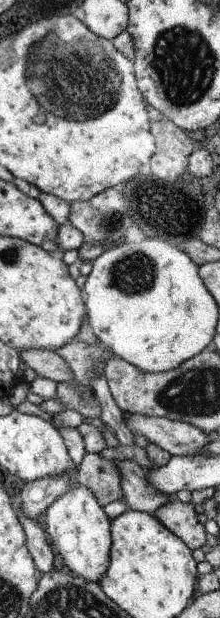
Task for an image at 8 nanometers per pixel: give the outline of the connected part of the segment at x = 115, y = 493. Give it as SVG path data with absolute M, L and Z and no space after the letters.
M98 454L84 456L77 465L77 483L87 487L103 508L112 501L123 500L121 479L114 461L102 459Z

